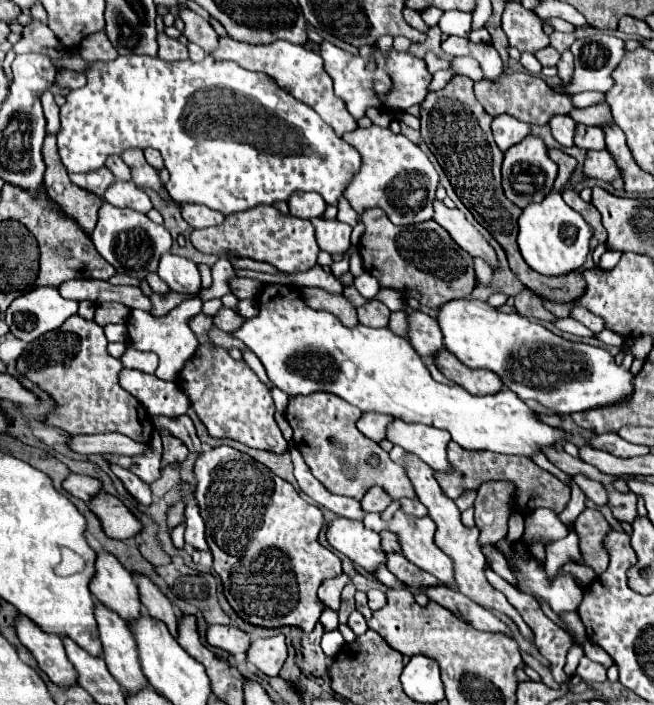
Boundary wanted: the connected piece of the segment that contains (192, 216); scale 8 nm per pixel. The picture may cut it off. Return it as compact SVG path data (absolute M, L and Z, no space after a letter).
M182 203L180 207L184 221L194 227L194 229L202 229L202 227L212 227L212 225L220 225L224 221L224 215L212 209L206 209L206 205L194 205L194 203Z

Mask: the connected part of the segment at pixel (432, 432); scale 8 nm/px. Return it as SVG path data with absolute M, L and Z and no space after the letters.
M396 417L388 425L386 437L394 445L400 445L404 451L418 455L434 471L452 469L452 465L446 459L446 443L448 443L450 433L446 433L442 429L426 427L426 425L418 425L418 423L406 423Z

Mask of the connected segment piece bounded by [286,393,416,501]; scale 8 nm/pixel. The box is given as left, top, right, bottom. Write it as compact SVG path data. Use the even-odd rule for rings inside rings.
M314 393L306 397L290 397L286 419L294 429L294 443L302 451L312 475L330 493L362 501L366 491L376 485L384 489L392 499L414 499L416 493L402 465L394 463L376 441L370 441L356 429L360 413L360 409L354 409L340 397L334 397L330 393Z

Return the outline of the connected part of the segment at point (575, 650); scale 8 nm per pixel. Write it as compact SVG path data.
M574 644L567 653L564 671L568 676L573 676L579 665L580 659L584 656L581 645Z

